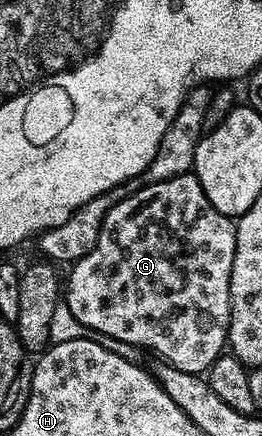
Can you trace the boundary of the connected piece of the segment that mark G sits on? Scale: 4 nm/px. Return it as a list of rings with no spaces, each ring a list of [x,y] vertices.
[[[193,172],[181,173],[179,177],[173,177],[160,183],[143,185],[140,191],[133,193],[128,199],[116,203],[112,211],[102,224],[100,239],[96,239],[96,247],[88,251],[84,259],[73,262],[70,278],[64,281],[64,304],[86,327],[91,334],[112,336],[138,347],[142,351],[151,349],[161,360],[166,361],[172,367],[189,373],[205,374],[217,357],[221,357],[228,345],[230,331],[230,276],[232,275],[232,259],[236,255],[236,225],[229,217],[225,217],[212,203],[208,203],[208,195],[204,195],[204,187],[200,187],[197,177]]]

